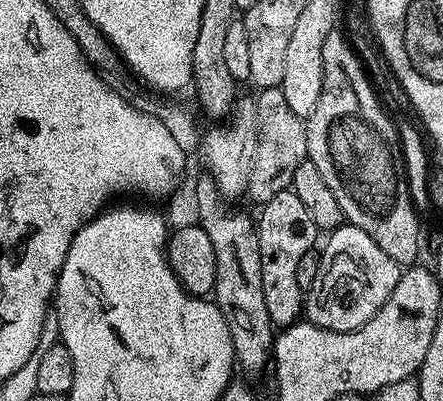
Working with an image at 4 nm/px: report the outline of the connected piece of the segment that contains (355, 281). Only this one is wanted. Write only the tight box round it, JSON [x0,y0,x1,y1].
[305,224,401,330]

